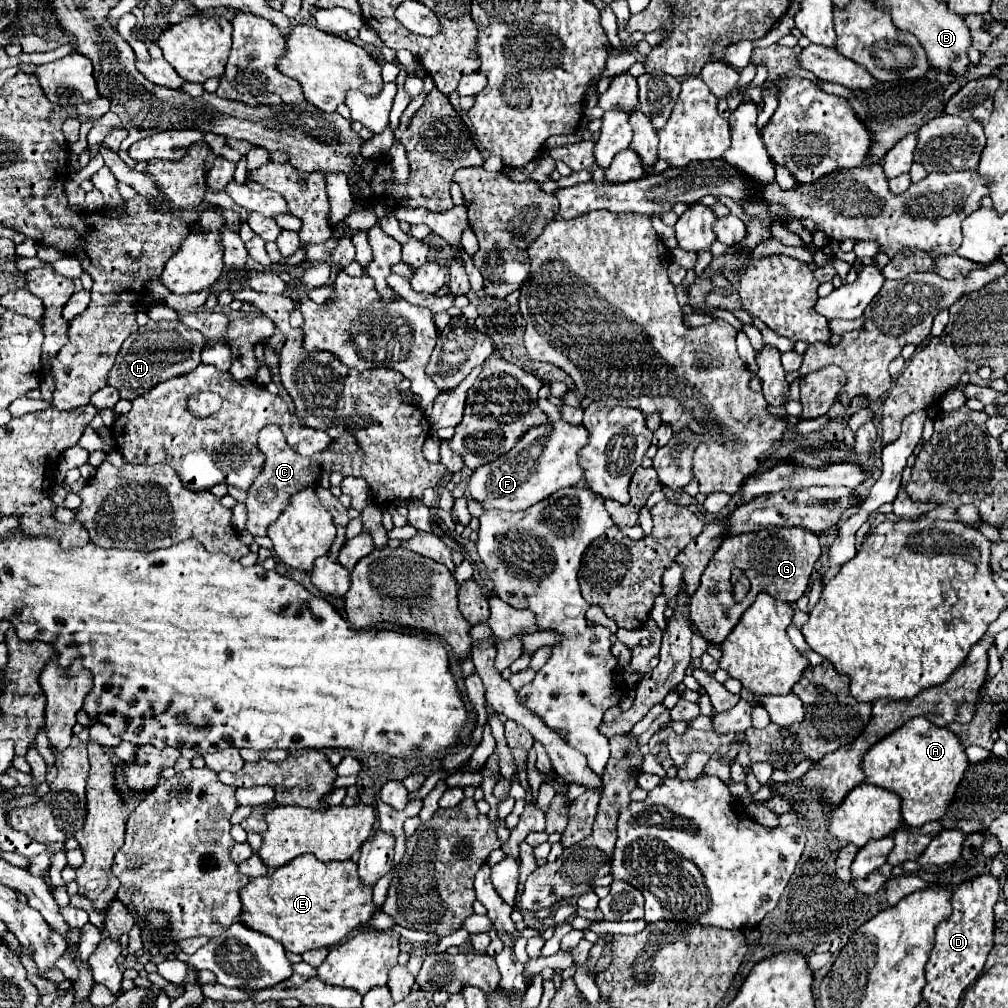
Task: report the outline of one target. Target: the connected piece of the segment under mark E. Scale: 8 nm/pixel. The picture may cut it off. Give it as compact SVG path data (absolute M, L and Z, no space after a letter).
M312 854L296 856L268 876L254 878L240 894L240 920L266 936L280 940L284 948L294 954L338 946L350 932L362 928L376 912L380 912L372 902L372 888L360 880L358 864L354 860L320 862Z

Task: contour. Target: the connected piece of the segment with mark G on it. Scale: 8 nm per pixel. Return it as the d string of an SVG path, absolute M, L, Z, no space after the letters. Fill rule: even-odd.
M772 528L772 530L760 530L740 536L730 536L722 542L722 546L716 550L712 560L708 562L700 586L692 596L692 620L698 628L698 632L712 644L722 644L732 628L738 624L744 610L754 602L756 594L764 590L784 602L796 602L804 596L808 588L810 574L814 570L814 562L820 558L820 542L818 536L804 530L804 528ZM734 568L742 568L750 578L750 592L748 596L738 604L732 600L732 586L730 586L730 572Z

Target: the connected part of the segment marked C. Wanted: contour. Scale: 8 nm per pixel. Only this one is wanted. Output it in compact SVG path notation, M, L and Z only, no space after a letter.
M274 424L262 428L258 432L258 450L264 456L264 466L260 470L260 474L254 478L254 482L248 488L248 500L246 500L246 508L248 508L248 520L246 520L246 530L252 536L266 536L266 530L272 522L276 522L276 518L284 512L284 508L290 504L290 498L294 494L298 494L304 488L310 488L312 484L318 484L318 478L322 474L322 454L318 452L314 456L300 456L298 452L294 452L286 440L284 434L280 432L280 428L276 428Z

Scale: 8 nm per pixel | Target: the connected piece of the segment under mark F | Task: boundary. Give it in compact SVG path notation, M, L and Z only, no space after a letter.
M546 420L544 424L530 428L506 456L476 468L468 484L468 496L482 502L484 510L498 508L518 512L544 500L544 496L550 496L562 486L576 486L584 478L578 464L578 452L588 444L588 438L584 424L576 426L566 420Z

